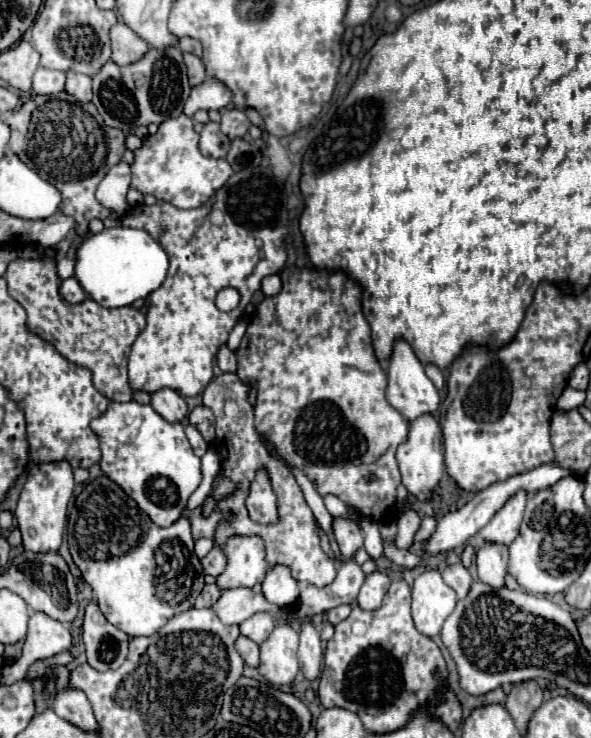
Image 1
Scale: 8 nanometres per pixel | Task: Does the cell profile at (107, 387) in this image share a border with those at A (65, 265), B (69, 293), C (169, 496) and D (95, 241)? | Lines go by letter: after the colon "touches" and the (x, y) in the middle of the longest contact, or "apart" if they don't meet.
A: touches (56, 270)
B: touches (65, 299)
C: touches (120, 401)
D: touches (107, 307)

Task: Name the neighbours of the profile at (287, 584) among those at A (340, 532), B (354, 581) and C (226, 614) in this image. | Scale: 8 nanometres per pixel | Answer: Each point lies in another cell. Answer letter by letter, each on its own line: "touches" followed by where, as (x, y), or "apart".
A: apart
B: touches (296, 604)
C: touches (269, 601)

